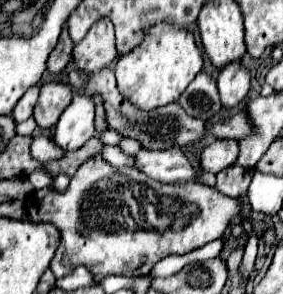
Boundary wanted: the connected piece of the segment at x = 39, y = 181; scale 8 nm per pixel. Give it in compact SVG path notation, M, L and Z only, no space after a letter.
M39 169L28 176L35 190L49 187L53 181L53 177L49 176L46 169Z

